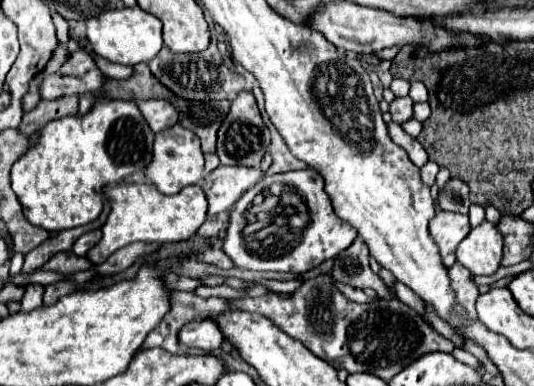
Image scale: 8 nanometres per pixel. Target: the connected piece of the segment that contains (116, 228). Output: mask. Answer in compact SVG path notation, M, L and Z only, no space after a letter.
M118 183L114 187L104 187L104 195L110 201L110 213L102 225L102 239L88 251L92 263L104 263L114 251L134 241L156 241L174 243L190 239L206 219L208 201L198 185L190 185L176 195L162 195L150 183Z

